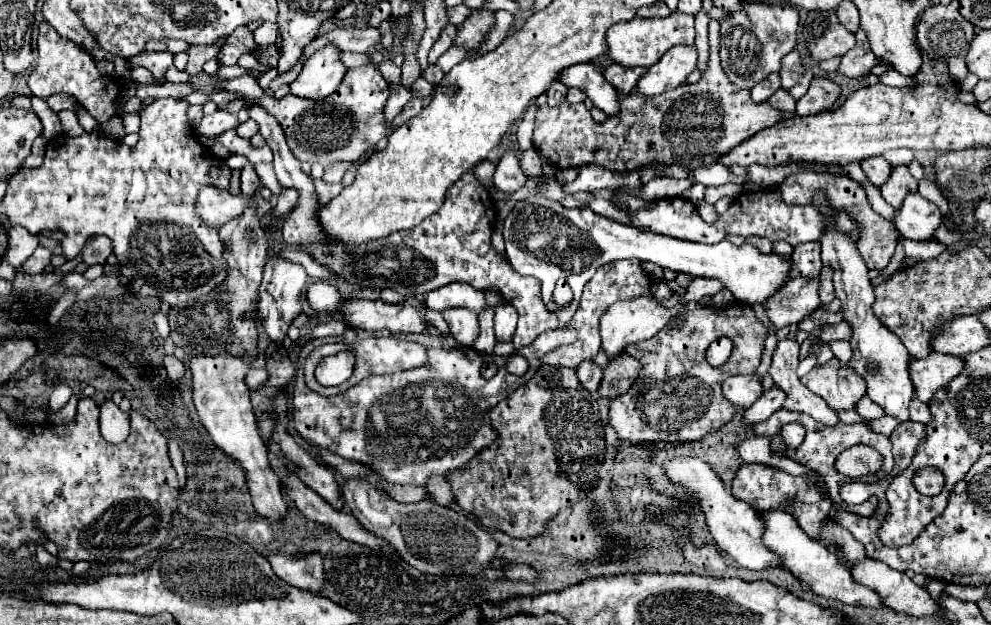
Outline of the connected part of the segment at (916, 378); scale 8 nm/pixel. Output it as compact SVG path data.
M933 352L927 358L911 360L911 380L915 382L915 396L929 404L935 392L947 386L953 378L963 372L965 362L961 358L951 358L947 354Z

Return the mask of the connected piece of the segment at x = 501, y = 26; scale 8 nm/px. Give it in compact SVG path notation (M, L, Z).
M497 10L497 12L495 12L495 18L497 18L497 26L495 26L495 30L491 32L491 38L487 38L487 42L483 44L481 54L493 50L503 38L507 38L511 26L515 24L515 16L513 16L511 12L505 12L505 10Z

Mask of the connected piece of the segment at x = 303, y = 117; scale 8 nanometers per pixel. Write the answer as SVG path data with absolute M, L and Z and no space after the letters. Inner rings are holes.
M373 62L349 68L343 82L339 84L339 90L331 94L331 98L323 98L319 102L295 98L293 94L287 94L281 100L271 98L249 74L221 82L217 88L239 92L245 98L259 98L263 108L275 114L275 118L283 126L283 132L287 134L287 144L291 146L293 156L301 162L319 162L327 166L335 160L359 160L367 148L375 146L385 136L387 120L383 116L383 108L389 96L389 84Z

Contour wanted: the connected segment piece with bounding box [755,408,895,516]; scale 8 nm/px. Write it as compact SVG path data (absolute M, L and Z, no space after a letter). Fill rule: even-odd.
M785 408L777 410L775 416L769 418L767 422L759 422L759 426L755 426L755 434L761 434L761 436L779 434L779 428L781 428L783 424L787 424L787 422L799 422L799 424L803 424L805 430L807 430L805 440L803 440L803 444L801 444L797 450L787 448L789 458L793 458L793 460L799 462L799 464L805 464L807 468L811 468L811 470L815 470L815 472L819 472L819 474L823 476L823 480L825 480L825 484L827 484L827 490L829 490L829 496L831 496L831 500L835 502L835 506L841 506L841 508L845 508L847 512L855 512L855 514L861 514L861 516L871 516L873 510L877 508L877 502L879 502L877 496L871 496L871 498L869 498L867 502L863 502L861 506L847 506L847 504L839 498L839 488L841 488L843 484L847 484L849 478L841 476L841 474L833 468L833 462L835 462L835 458L837 458L839 452L843 452L843 450L847 450L847 448L851 448L851 446L855 446L855 444L871 446L871 448L875 448L875 450L883 456L883 468L877 472L877 476L861 478L861 482L877 482L877 480L883 476L883 472L891 472L893 466L895 466L895 460L893 460L893 454L891 454L891 440L889 440L889 436L877 434L877 432L873 432L873 430L871 430L869 426L865 426L865 424L843 424L843 422L839 422L839 426L829 428L829 426L823 426L821 422L815 422L813 418L807 418L805 414L791 414L791 412L787 412Z

